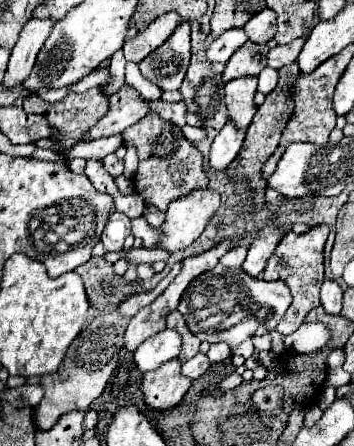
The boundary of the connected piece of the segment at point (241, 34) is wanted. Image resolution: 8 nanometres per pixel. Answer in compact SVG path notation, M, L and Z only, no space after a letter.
M242 28L228 30L228 32L224 32L222 36L218 36L210 44L210 50L206 52L206 56L210 56L212 62L226 64L228 58L232 58L232 54L238 50L238 46L242 46L246 42L248 42L248 36L246 36L246 32Z

